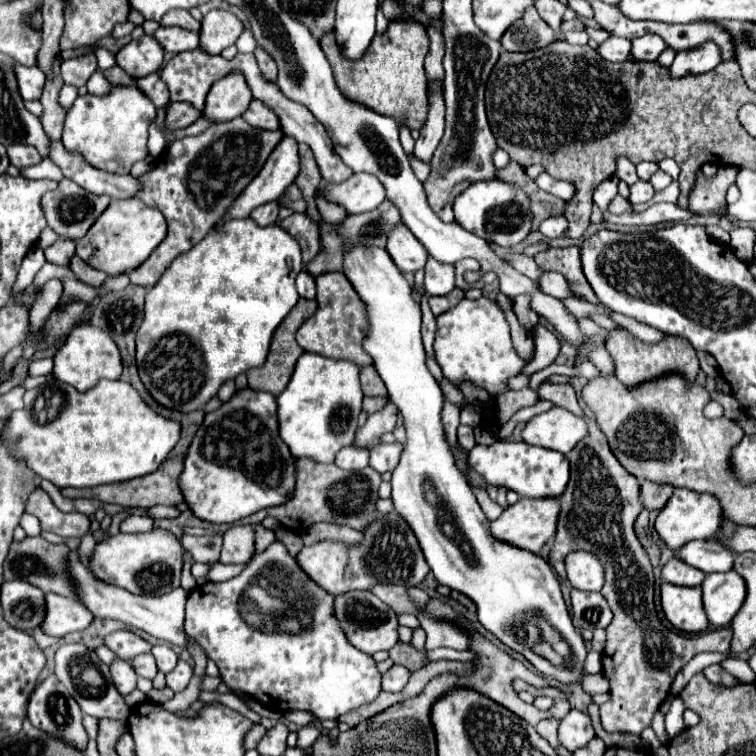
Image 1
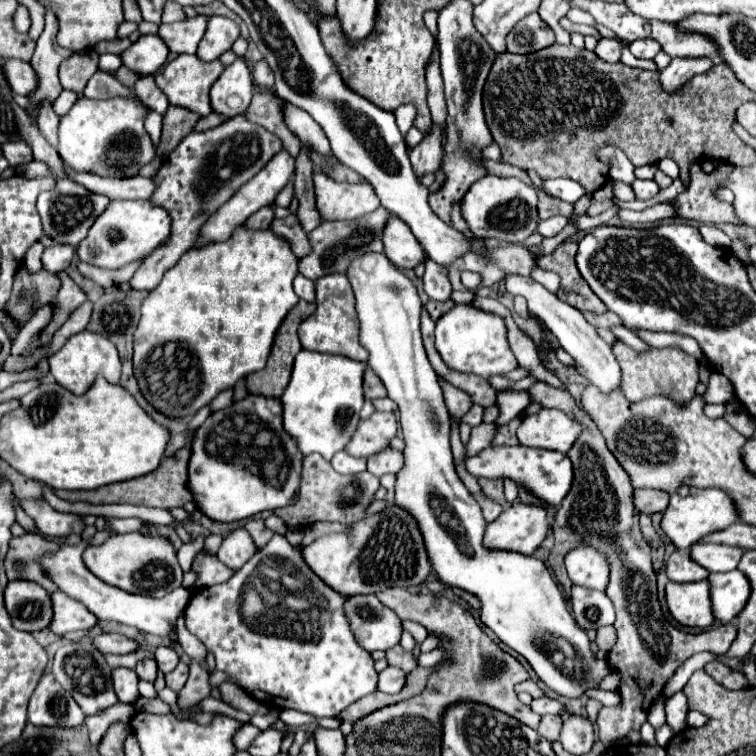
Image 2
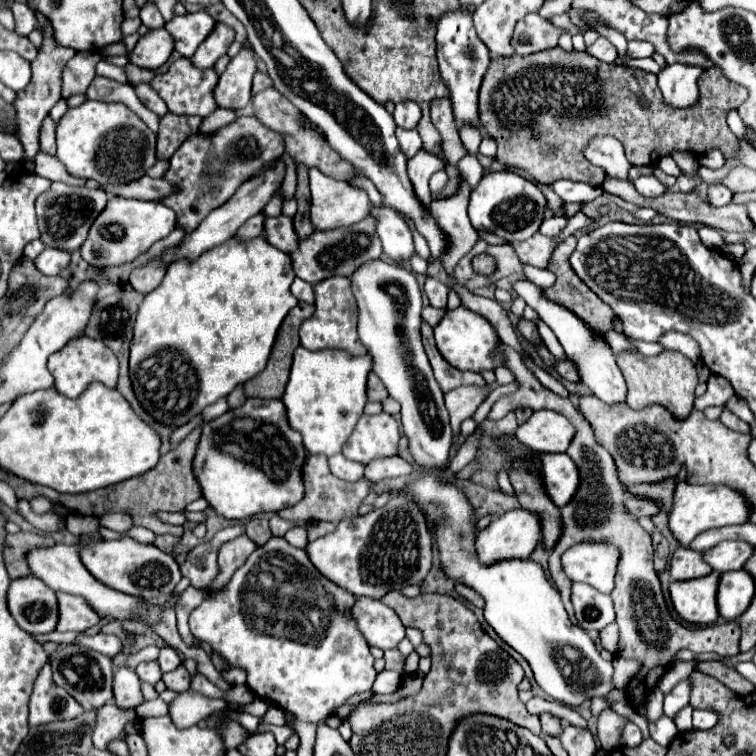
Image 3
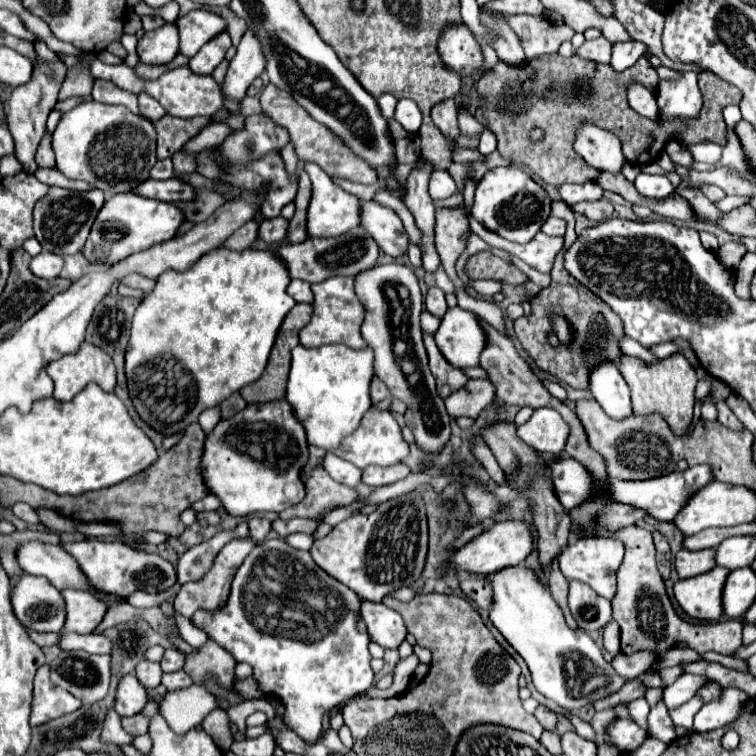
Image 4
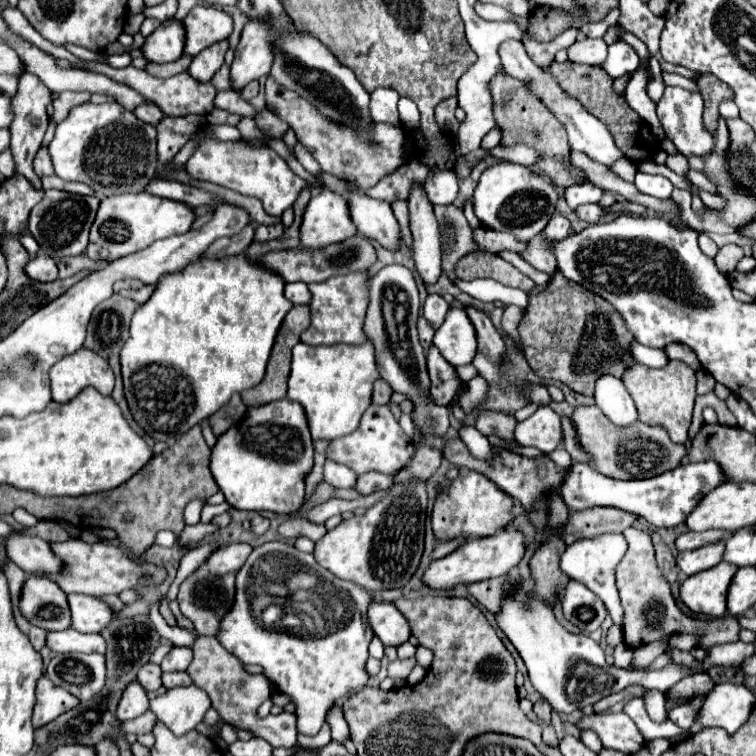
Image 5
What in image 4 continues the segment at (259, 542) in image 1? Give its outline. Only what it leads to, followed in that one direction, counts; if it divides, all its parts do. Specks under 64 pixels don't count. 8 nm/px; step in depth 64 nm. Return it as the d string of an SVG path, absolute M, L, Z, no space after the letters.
M254 516L250 522L250 536L256 540L256 542L262 542L268 534L270 534L270 520L268 518L260 518L260 516Z

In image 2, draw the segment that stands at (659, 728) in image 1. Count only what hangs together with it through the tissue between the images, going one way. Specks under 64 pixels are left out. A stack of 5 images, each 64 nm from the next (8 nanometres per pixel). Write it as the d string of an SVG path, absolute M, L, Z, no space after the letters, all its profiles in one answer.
M658 696L654 702L652 702L652 706L648 708L648 722L656 728L656 726L662 726L664 722L666 722L666 718L664 718L664 696Z

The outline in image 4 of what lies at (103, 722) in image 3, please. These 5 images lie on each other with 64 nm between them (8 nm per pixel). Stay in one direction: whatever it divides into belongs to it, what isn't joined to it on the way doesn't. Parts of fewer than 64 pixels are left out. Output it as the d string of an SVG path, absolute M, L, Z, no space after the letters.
M110 710L106 714L104 720L104 730L102 730L102 740L104 742L114 742L114 744L130 744L134 740L134 736L130 736L128 732L122 730L120 726L120 716L116 714L116 710Z

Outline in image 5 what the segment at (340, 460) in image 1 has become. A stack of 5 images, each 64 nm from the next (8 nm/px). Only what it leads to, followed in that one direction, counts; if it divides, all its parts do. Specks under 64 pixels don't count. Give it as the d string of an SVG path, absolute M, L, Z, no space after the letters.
M326 460L324 480L332 488L352 488L354 482L356 482L356 474L348 466L342 466L342 464L336 464L332 460Z

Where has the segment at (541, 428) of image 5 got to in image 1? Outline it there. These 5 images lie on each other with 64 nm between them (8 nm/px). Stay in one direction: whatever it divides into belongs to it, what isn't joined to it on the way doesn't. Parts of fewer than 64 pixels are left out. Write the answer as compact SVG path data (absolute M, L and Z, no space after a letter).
M550 408L548 412L542 412L526 422L522 430L522 440L532 446L542 446L566 454L586 434L588 430L582 418L572 416L564 408Z

